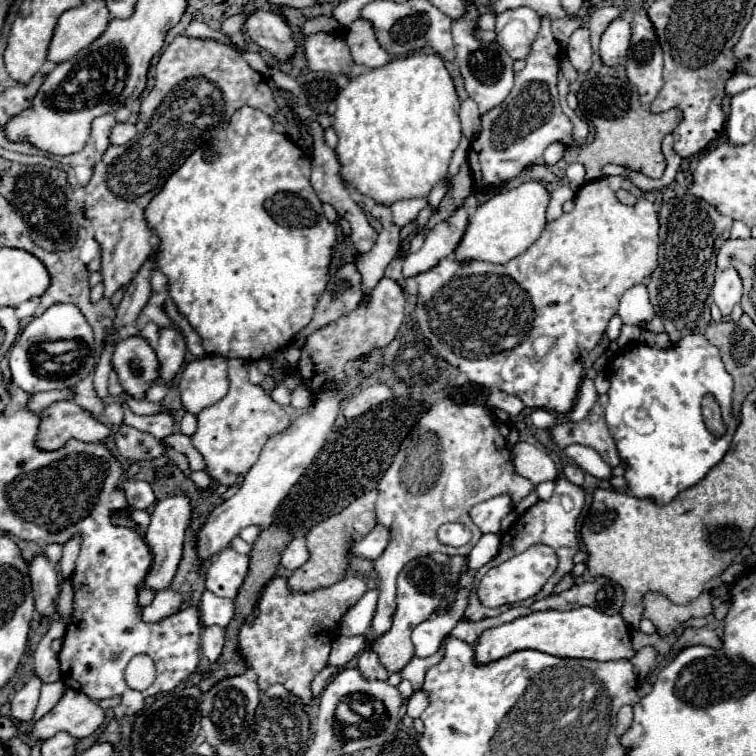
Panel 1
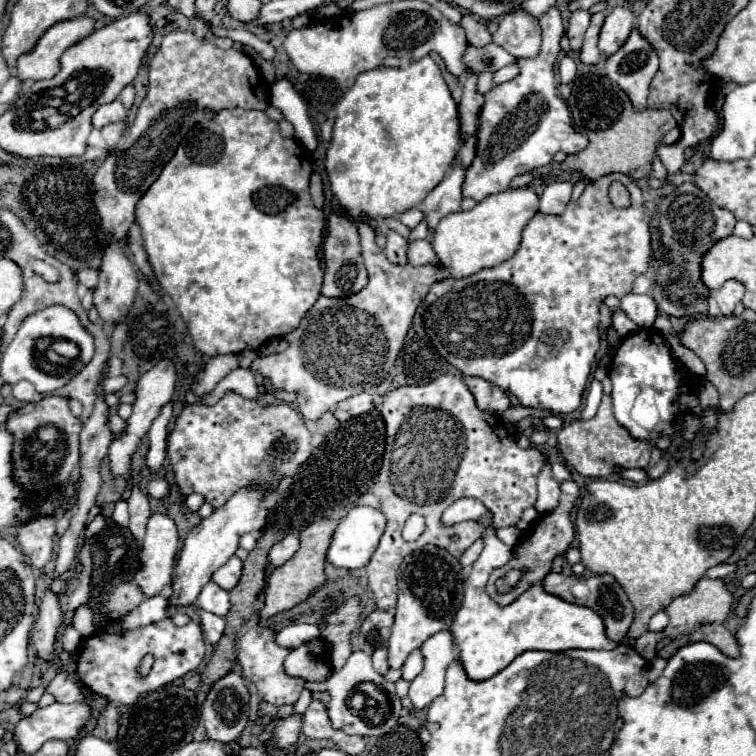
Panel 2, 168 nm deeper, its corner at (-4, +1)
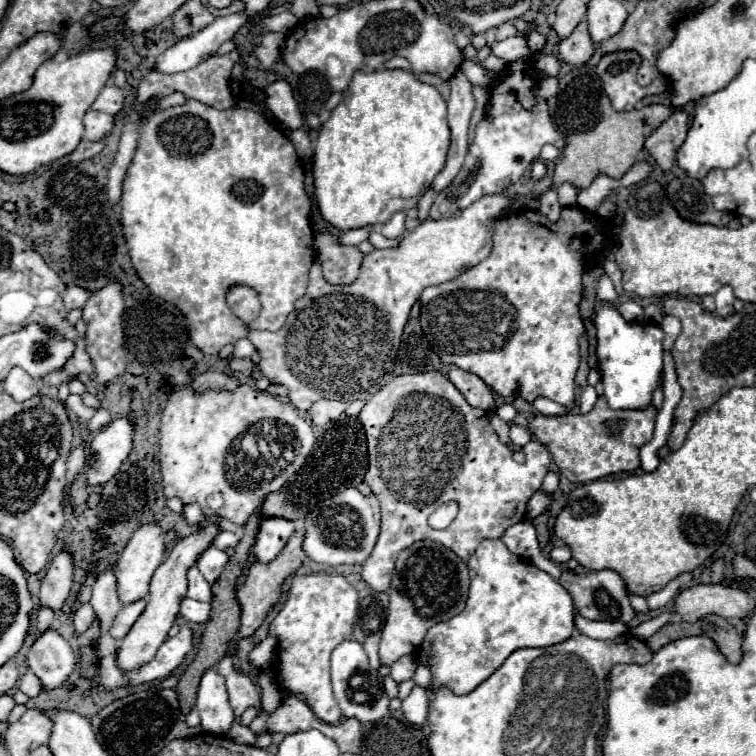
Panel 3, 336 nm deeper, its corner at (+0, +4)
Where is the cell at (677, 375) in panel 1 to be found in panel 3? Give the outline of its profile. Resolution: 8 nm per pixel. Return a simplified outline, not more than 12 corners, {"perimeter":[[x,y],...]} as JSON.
{"perimeter":[[594,314],[614,410],[644,410],[662,376],[660,326]]}

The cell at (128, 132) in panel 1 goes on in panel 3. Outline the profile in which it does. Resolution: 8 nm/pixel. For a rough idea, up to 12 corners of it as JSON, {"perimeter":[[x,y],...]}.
{"perimeter":[[88,110],[84,140],[102,140],[114,128],[114,118]]}

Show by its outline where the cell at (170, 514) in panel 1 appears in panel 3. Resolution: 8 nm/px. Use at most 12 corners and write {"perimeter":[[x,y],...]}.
{"perimeter":[[160,524],[140,526],[118,558],[118,598],[148,596],[166,558]]}

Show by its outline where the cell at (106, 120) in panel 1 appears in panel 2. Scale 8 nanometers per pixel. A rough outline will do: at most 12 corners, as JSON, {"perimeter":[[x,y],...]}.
{"perimeter":[[120,99],[102,105],[92,115],[96,129],[124,121],[128,109]]}

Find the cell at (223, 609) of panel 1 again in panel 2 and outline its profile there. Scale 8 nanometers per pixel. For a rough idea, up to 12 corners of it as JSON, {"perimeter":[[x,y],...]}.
{"perimeter":[[214,581],[198,595],[198,605],[220,617],[230,611],[228,591]]}

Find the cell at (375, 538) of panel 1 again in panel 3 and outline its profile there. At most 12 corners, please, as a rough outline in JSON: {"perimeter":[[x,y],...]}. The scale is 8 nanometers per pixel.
{"perimeter":[[346,488],[304,520],[304,552],[364,564],[380,532],[374,494]]}

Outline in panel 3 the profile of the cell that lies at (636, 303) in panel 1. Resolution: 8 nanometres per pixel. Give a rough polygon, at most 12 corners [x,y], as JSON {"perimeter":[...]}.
{"perimeter":[[608,276],[598,280],[598,298],[614,304],[616,290]]}

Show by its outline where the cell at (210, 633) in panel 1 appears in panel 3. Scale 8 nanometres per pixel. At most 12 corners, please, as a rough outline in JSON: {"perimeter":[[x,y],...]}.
{"perimeter":[[184,598],[180,614],[206,624],[210,604]]}

